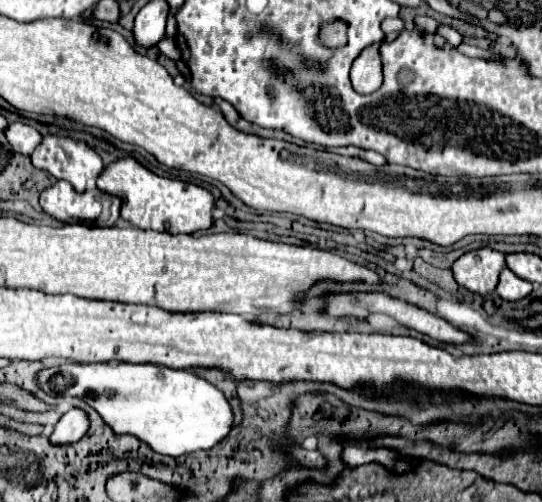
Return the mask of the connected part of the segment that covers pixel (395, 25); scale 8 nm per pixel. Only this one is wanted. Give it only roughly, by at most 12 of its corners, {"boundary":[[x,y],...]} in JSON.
{"boundary":[[384,19],[382,31],[384,33],[402,33],[404,21]]}

